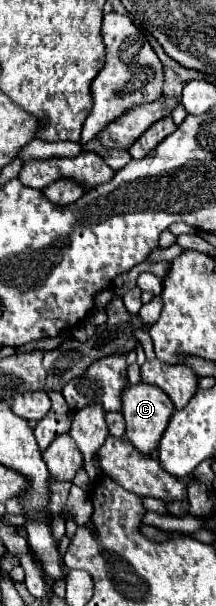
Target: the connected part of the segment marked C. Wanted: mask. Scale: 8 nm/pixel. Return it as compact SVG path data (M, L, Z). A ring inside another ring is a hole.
M137 383L125 387L121 393L121 413L127 423L127 439L141 451L153 453L157 447L157 439L161 439L161 431L165 431L165 423L169 423L169 415L173 415L175 407L169 403L169 397L149 383Z

